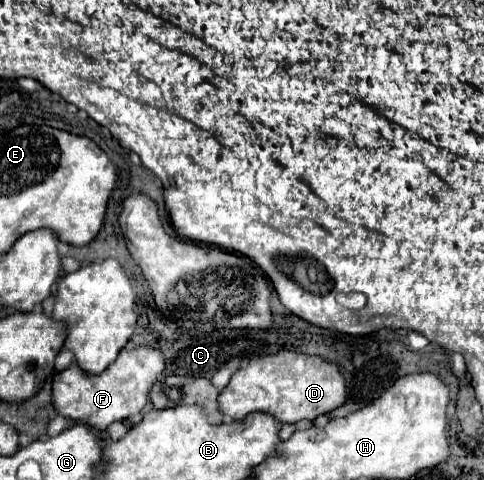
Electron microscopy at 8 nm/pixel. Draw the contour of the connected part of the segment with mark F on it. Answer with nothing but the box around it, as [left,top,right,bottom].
[53,347,165,429]

